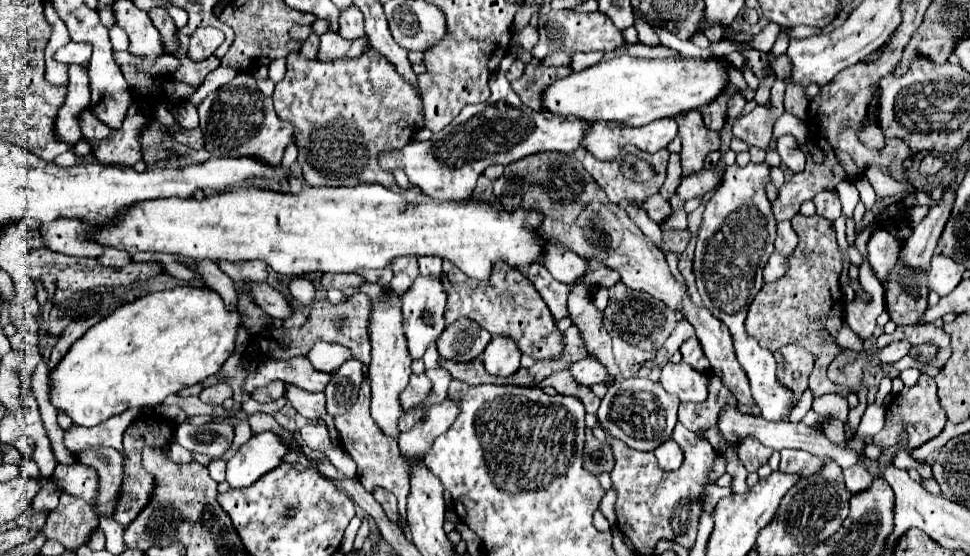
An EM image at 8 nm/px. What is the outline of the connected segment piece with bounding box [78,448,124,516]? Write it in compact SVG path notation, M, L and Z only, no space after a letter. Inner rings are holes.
M92 448L78 456L78 462L96 468L100 476L100 510L112 516L112 506L116 506L116 494L124 476L122 456L116 448Z

